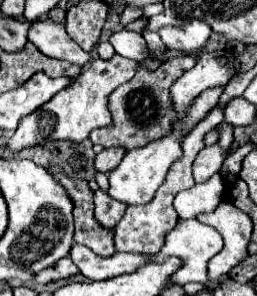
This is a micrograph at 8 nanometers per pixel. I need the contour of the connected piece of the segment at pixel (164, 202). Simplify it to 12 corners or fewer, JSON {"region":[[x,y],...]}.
{"region":[[215,105],[183,141],[153,201],[125,211],[115,249],[157,253],[179,215],[173,199],[195,185],[191,165],[203,135],[223,121]]}

